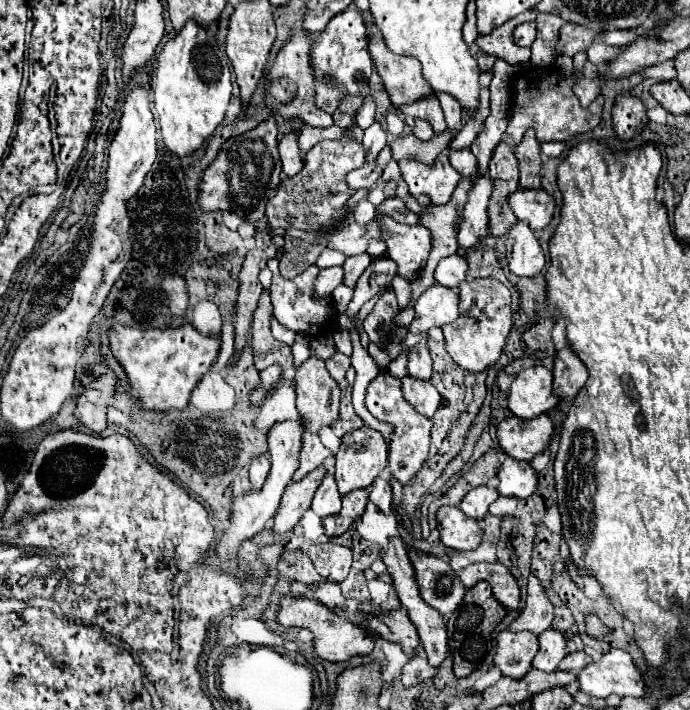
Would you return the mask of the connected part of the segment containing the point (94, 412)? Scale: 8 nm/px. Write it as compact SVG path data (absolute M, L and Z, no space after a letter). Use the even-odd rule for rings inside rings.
M108 370L78 396L76 416L86 428L90 428L96 434L104 432L108 426L106 410L116 392L116 386L118 386L118 374L114 370Z

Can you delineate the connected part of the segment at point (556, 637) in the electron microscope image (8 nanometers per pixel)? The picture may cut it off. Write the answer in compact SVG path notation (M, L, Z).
M548 628L544 634L538 636L540 650L532 660L532 666L542 672L554 672L560 664L560 660L566 656L566 640L560 630Z

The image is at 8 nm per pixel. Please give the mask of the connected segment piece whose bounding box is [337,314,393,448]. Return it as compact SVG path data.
M340 314L337 323L349 333L350 338L352 338L352 346L354 346L354 352L350 356L352 366L356 370L356 380L354 380L354 386L352 386L352 406L354 406L356 414L364 420L366 425L382 434L389 448L390 436L393 432L392 426L374 418L364 406L364 394L366 394L366 388L368 388L370 380L374 380L378 376L378 364L368 356L366 348L362 348L360 338L358 338L358 334L356 334L351 324L351 319L345 314Z

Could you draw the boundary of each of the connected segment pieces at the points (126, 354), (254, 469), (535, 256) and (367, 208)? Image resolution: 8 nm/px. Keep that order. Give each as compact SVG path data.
M184 324L176 330L140 330L114 326L108 336L114 356L128 374L132 386L130 392L140 398L146 410L184 408L196 382L216 362L222 344L220 338L198 334L192 324Z
M258 456L254 458L254 462L250 464L250 482L252 482L252 488L258 492L262 488L262 484L266 482L268 478L268 472L270 472L270 462L266 456Z
M518 222L510 232L508 238L514 240L512 252L508 254L510 272L520 278L534 278L544 268L544 252L528 228L526 222Z
M364 200L364 202L360 202L360 206L356 206L354 218L356 218L358 224L364 226L364 224L368 224L372 220L372 214L374 214L374 204L370 200Z

